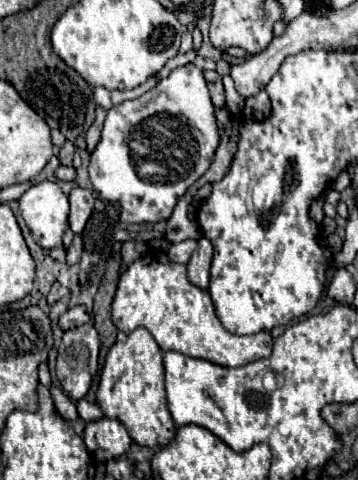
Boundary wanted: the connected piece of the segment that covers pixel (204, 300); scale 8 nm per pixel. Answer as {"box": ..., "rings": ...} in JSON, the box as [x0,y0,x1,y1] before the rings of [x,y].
{"box":[112,252,272,366],"rings":[[[148,252],[126,268],[120,276],[112,302],[112,322],[124,334],[138,326],[150,330],[158,346],[168,352],[180,352],[190,358],[202,358],[220,366],[244,366],[256,358],[268,358],[272,352],[272,336],[258,332],[250,336],[230,334],[218,320],[214,304],[206,290],[190,284],[184,264],[174,264],[162,252]]]}

